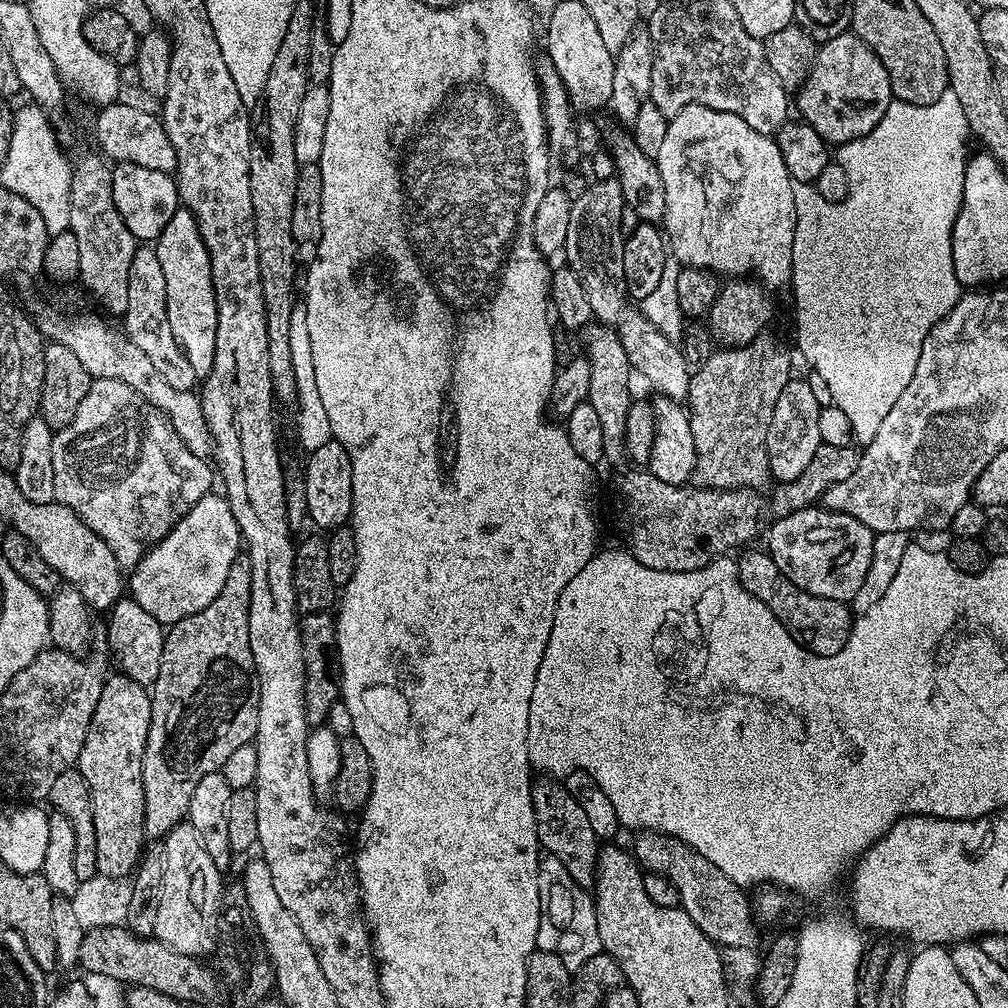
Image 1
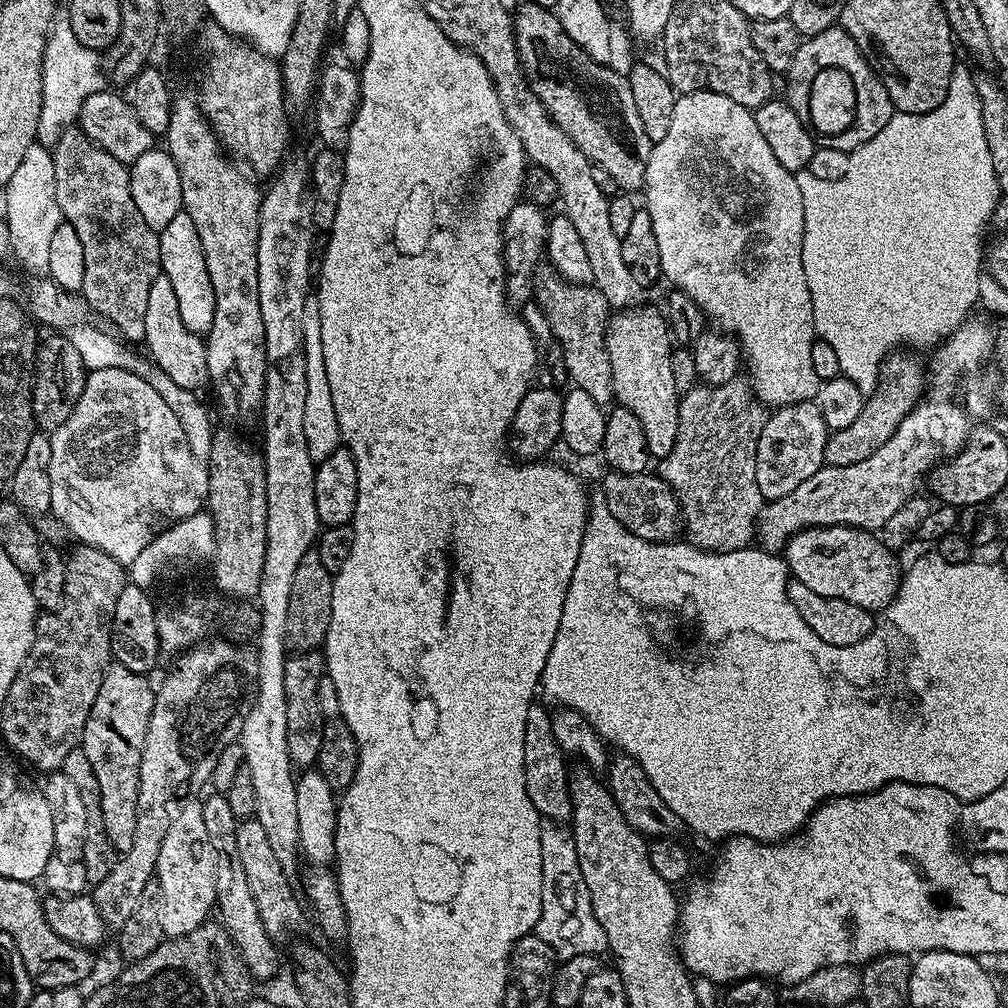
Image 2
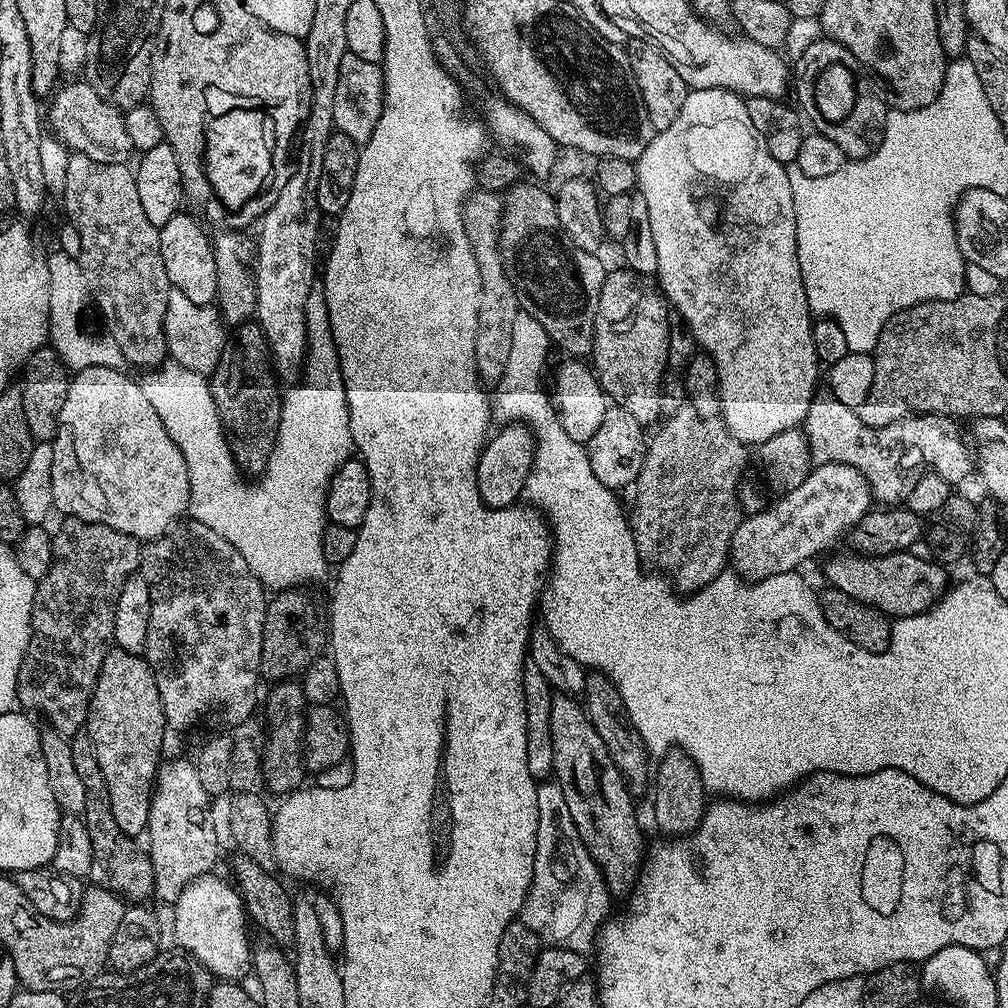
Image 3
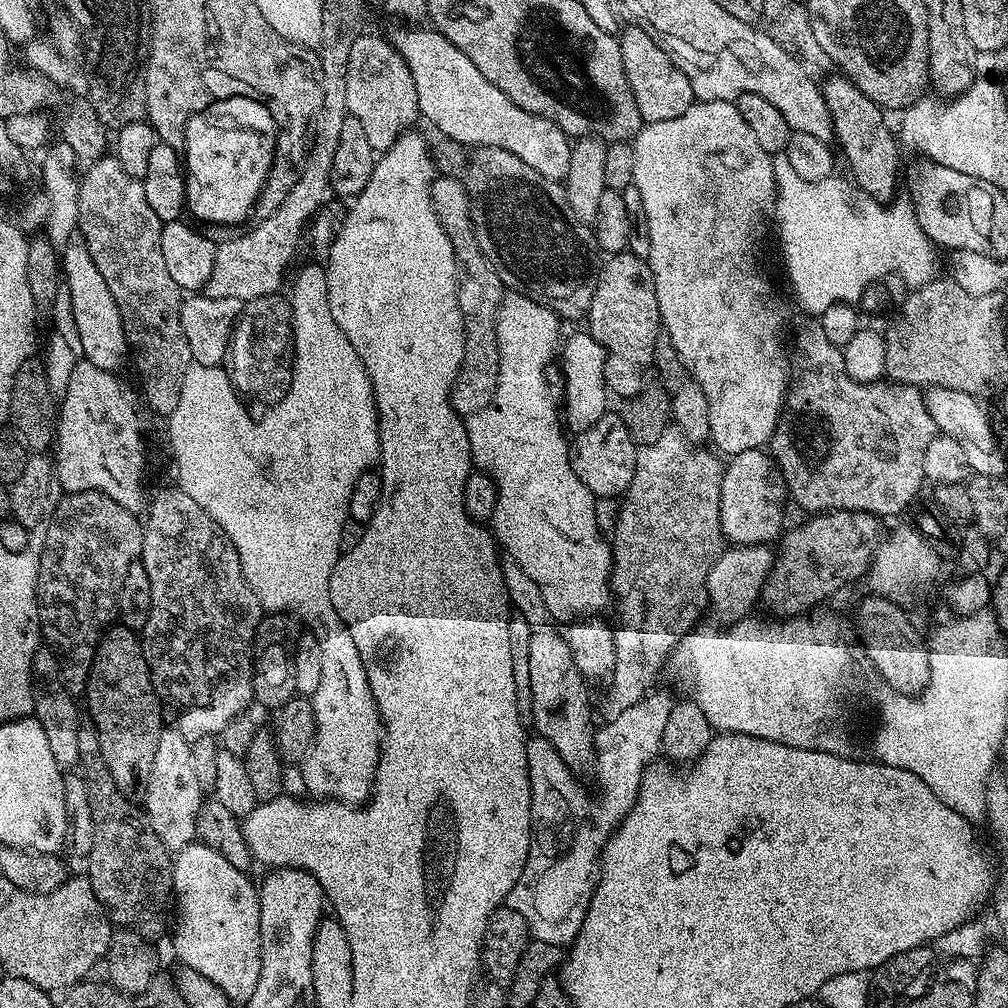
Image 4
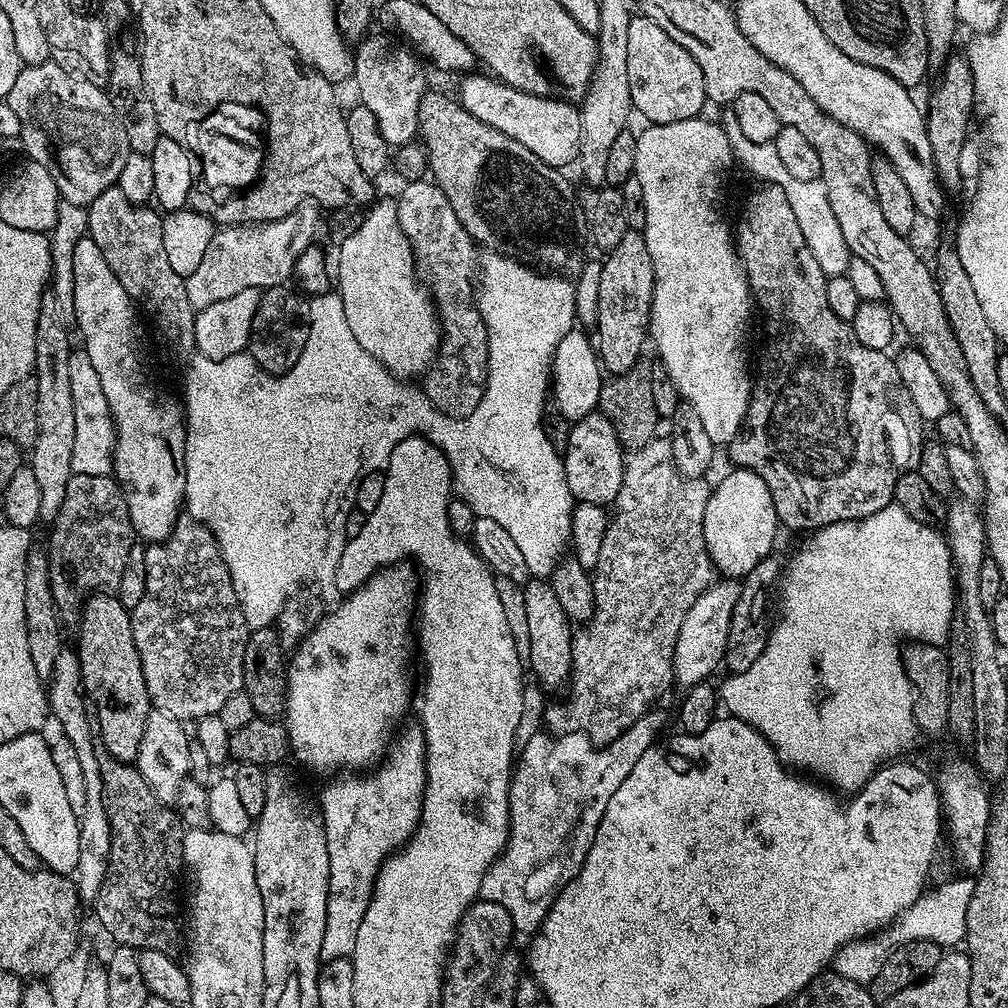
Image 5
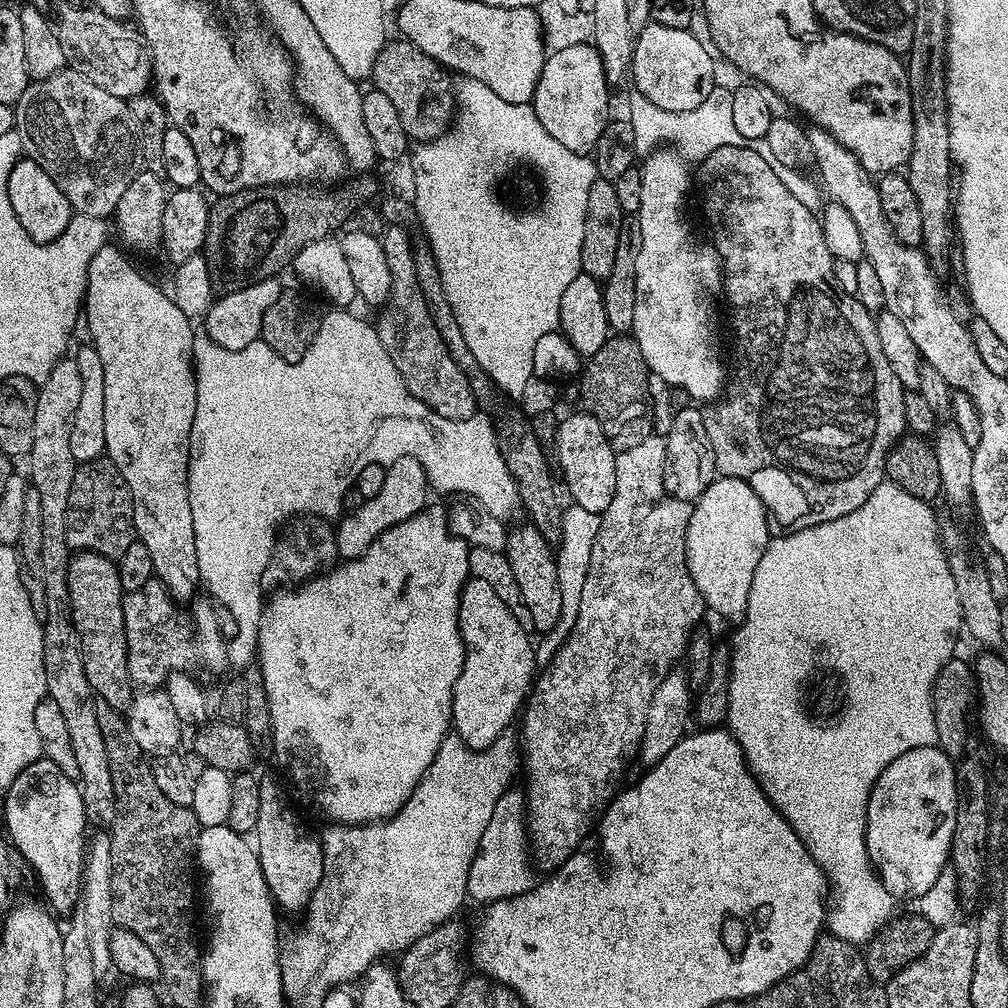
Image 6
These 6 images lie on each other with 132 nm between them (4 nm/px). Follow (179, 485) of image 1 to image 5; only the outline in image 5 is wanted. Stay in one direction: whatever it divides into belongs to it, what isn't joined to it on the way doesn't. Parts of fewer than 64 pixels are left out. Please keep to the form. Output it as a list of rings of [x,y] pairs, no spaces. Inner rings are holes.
[[[82,350],[70,354],[70,394],[74,394],[74,451],[70,466],[75,474],[112,476],[112,455],[116,449],[116,427],[102,391],[102,378],[94,370],[90,358]]]

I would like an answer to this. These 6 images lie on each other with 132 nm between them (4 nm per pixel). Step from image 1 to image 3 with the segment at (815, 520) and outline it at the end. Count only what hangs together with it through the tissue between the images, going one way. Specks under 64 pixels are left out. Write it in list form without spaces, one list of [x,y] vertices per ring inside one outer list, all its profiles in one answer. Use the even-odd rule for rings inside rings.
[[[910,550],[881,556],[865,556],[863,552],[847,551],[837,551],[832,554],[837,556],[827,557],[829,560],[824,564],[827,583],[842,590],[842,594],[851,600],[874,606],[889,618],[913,616],[928,611],[949,587],[950,579],[941,565],[924,556],[915,556]]]

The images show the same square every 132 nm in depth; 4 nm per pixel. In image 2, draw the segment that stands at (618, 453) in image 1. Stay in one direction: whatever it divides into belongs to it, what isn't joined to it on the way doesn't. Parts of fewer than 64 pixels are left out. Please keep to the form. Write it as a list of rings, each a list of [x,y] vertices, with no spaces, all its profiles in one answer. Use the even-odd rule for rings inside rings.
[[[551,266],[537,267],[532,278],[534,302],[544,312],[552,331],[552,340],[560,343],[564,368],[575,387],[586,390],[595,400],[612,396],[612,371],[608,353],[608,321],[610,307],[591,283],[564,279]]]

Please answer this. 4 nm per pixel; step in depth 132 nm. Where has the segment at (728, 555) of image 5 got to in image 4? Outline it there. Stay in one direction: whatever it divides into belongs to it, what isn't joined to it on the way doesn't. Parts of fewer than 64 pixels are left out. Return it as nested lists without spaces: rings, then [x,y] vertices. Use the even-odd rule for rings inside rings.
[[[744,450],[725,465],[719,518],[725,539],[737,544],[762,544],[775,541],[783,531],[786,485],[772,458],[763,450]]]

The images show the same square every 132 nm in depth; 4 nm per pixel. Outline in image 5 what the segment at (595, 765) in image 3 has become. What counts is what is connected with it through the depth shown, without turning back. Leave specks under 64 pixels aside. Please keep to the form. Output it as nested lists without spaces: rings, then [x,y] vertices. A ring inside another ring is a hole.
[[[532,578],[523,585],[523,590],[526,598],[526,619],[530,629],[530,654],[526,658],[527,667],[531,675],[532,672],[536,675],[535,683],[541,689],[542,687],[563,689],[572,674],[574,625],[566,618],[566,610],[562,610],[558,594],[554,594],[551,583],[540,578]]]

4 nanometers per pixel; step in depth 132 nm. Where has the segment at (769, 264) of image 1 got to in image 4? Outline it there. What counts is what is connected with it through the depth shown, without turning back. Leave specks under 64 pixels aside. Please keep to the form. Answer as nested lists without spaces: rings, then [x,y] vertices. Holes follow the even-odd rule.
[[[701,100],[699,102],[693,102],[690,106],[690,110],[686,110],[686,114],[678,114],[678,118],[670,118],[670,122],[654,122],[653,124],[644,124],[638,135],[634,137],[634,143],[632,144],[634,150],[634,178],[632,183],[638,186],[638,190],[641,191],[642,204],[646,206],[646,222],[650,226],[650,250],[647,254],[648,265],[652,271],[652,277],[654,278],[654,290],[658,294],[658,310],[660,311],[660,323],[663,331],[668,332],[670,340],[673,342],[673,346],[684,363],[687,375],[691,379],[696,380],[700,386],[710,386],[712,378],[720,376],[716,372],[722,372],[724,368],[724,382],[740,382],[740,398],[744,398],[744,414],[780,414],[781,408],[784,406],[784,396],[788,393],[788,377],[790,375],[790,352],[786,347],[786,340],[784,344],[784,308],[780,305],[780,300],[776,297],[776,292],[772,289],[772,284],[762,274],[762,268],[757,263],[753,268],[728,268],[728,264],[724,264],[724,268],[712,268],[712,204],[770,204],[776,203],[776,179],[774,178],[774,170],[772,164],[771,153],[762,149],[762,146],[758,143],[758,138],[754,138],[754,134],[750,131],[750,126],[746,126],[746,118],[742,118],[742,114],[738,114],[735,103],[730,100]]]

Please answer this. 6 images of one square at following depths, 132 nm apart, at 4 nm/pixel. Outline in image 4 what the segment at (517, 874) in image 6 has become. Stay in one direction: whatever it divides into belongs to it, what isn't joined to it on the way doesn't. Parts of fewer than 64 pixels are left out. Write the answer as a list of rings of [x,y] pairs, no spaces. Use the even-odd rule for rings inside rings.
[[[656,692],[645,695],[643,700],[634,702],[622,710],[622,714],[611,717],[608,724],[600,724],[596,729],[596,762],[594,777],[600,783],[600,797],[596,801],[588,800],[586,793],[566,762],[554,750],[546,738],[533,735],[526,743],[526,766],[530,774],[530,798],[532,799],[532,837],[530,850],[526,858],[526,866],[522,866],[522,874],[518,882],[514,882],[514,890],[510,890],[507,907],[518,910],[522,918],[526,918],[531,939],[559,944],[571,945],[573,938],[582,930],[582,922],[586,918],[586,910],[592,901],[592,892],[596,889],[596,881],[600,871],[600,853],[604,851],[604,843],[612,835],[617,824],[624,819],[624,813],[632,807],[636,797],[640,795],[640,780],[649,763],[657,759],[661,751],[661,740],[666,721],[669,720],[674,696],[668,692]]]

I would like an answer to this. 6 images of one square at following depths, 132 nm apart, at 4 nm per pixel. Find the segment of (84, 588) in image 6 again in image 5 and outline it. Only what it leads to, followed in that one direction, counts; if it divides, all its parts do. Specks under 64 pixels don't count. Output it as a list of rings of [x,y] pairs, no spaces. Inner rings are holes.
[[[97,594],[81,608],[79,624],[80,673],[87,699],[95,709],[94,724],[98,729],[99,743],[103,751],[116,760],[135,761],[140,753],[142,733],[146,731],[146,718],[153,707],[142,674],[142,658],[138,658],[134,646],[131,611],[122,606],[119,596]]]

